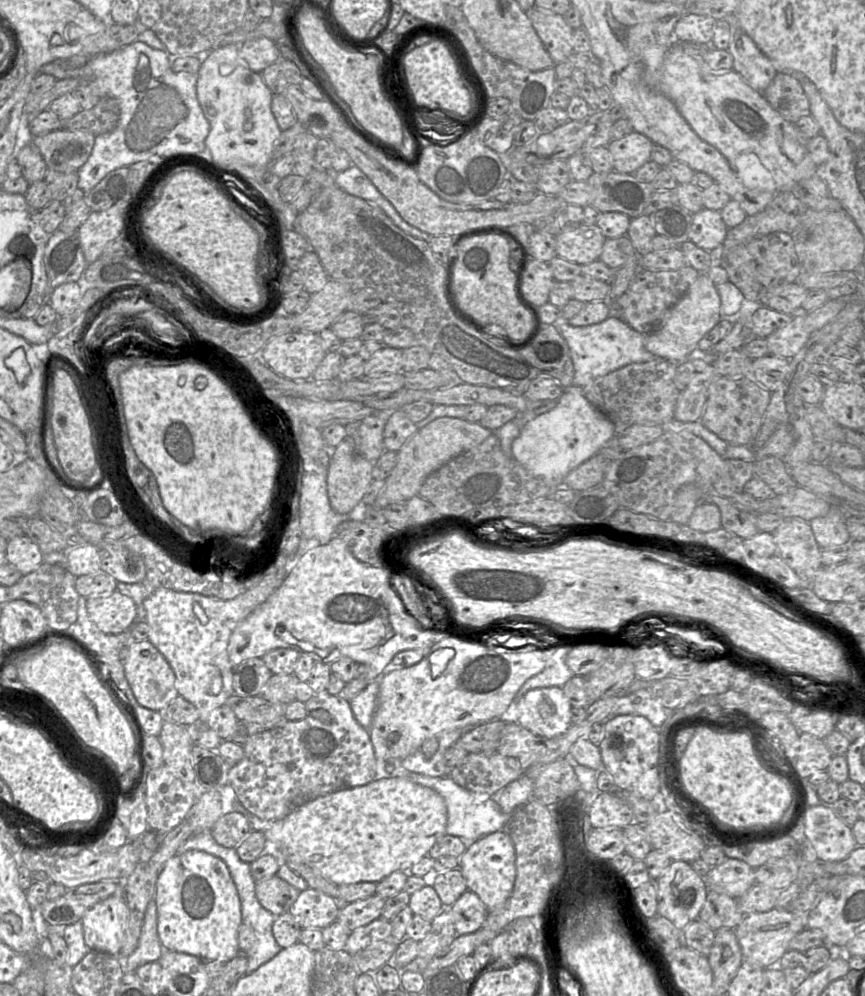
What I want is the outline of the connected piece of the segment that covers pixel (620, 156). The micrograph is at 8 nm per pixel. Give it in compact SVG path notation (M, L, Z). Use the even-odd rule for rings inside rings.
M635 131L621 139L611 140L607 147L613 157L613 170L634 174L651 160L653 145L649 138Z

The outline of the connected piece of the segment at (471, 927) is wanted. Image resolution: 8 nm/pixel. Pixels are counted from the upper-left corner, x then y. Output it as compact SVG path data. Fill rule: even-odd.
M465 891L451 906L457 935L478 931L486 921L488 911L474 892Z

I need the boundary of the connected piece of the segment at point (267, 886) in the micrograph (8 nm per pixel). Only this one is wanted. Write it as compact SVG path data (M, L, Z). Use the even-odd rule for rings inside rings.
M277 875L255 883L255 894L258 901L275 917L288 912L300 892Z

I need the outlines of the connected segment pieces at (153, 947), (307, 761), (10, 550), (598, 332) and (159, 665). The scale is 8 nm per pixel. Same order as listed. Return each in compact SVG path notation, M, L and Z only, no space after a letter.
M153 898L146 909L140 938L134 952L124 961L124 972L135 972L142 964L156 962L163 955L163 946L158 936L157 906Z
M327 691L314 693L313 696L305 703L306 716L299 721L287 721L270 730L266 730L251 736L243 745L244 757L235 765L231 765L228 774L228 783L232 794L236 800L252 815L254 815L263 824L281 820L290 813L303 806L304 804L337 791L346 790L369 784L377 779L377 758L370 740L369 729L363 728L355 719L349 701L339 695L331 695Z
M25 535L8 540L5 554L7 563L22 575L33 572L44 562L44 555L39 547Z
M611 313L603 322L586 326L572 326L564 320L552 325L557 325L568 344L575 370L573 385L579 387L626 365L658 359L646 349L645 335L630 327L620 315Z
M131 640L128 655L123 661L124 673L138 703L154 711L161 711L178 696L175 673L159 650L149 641Z

